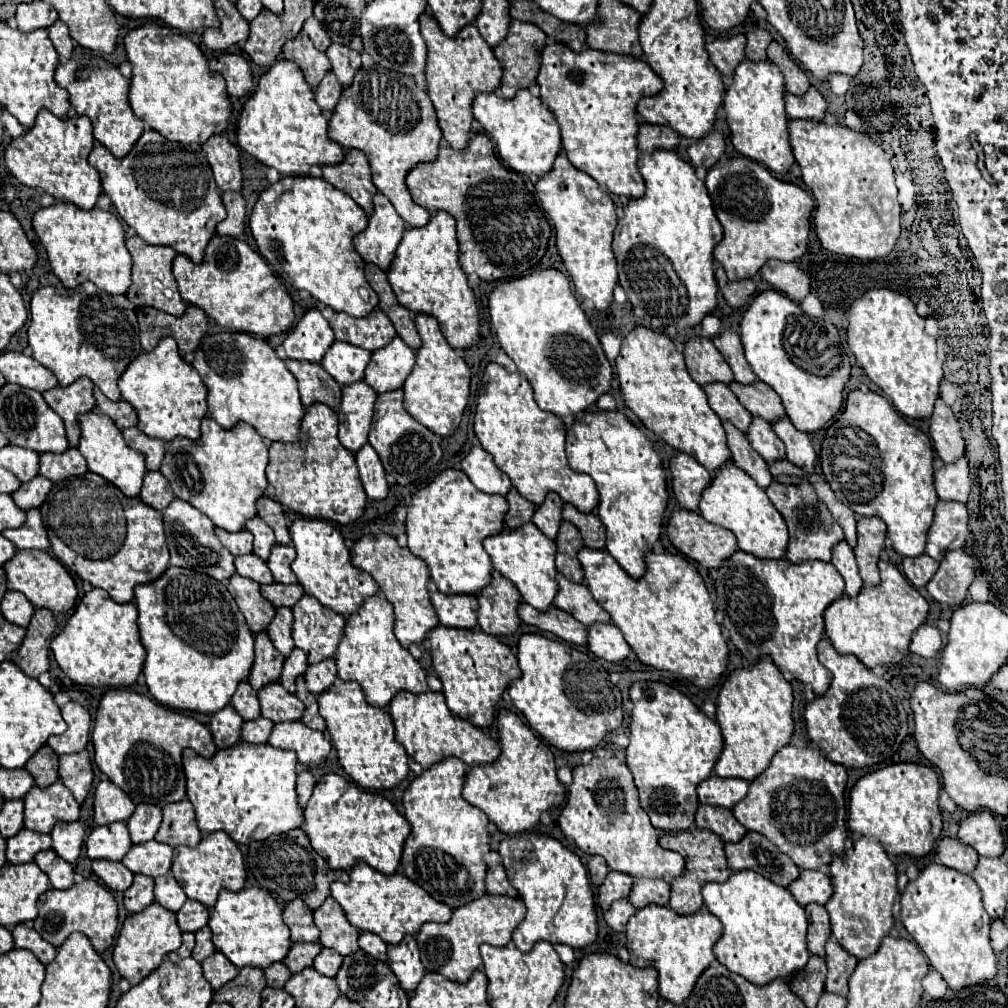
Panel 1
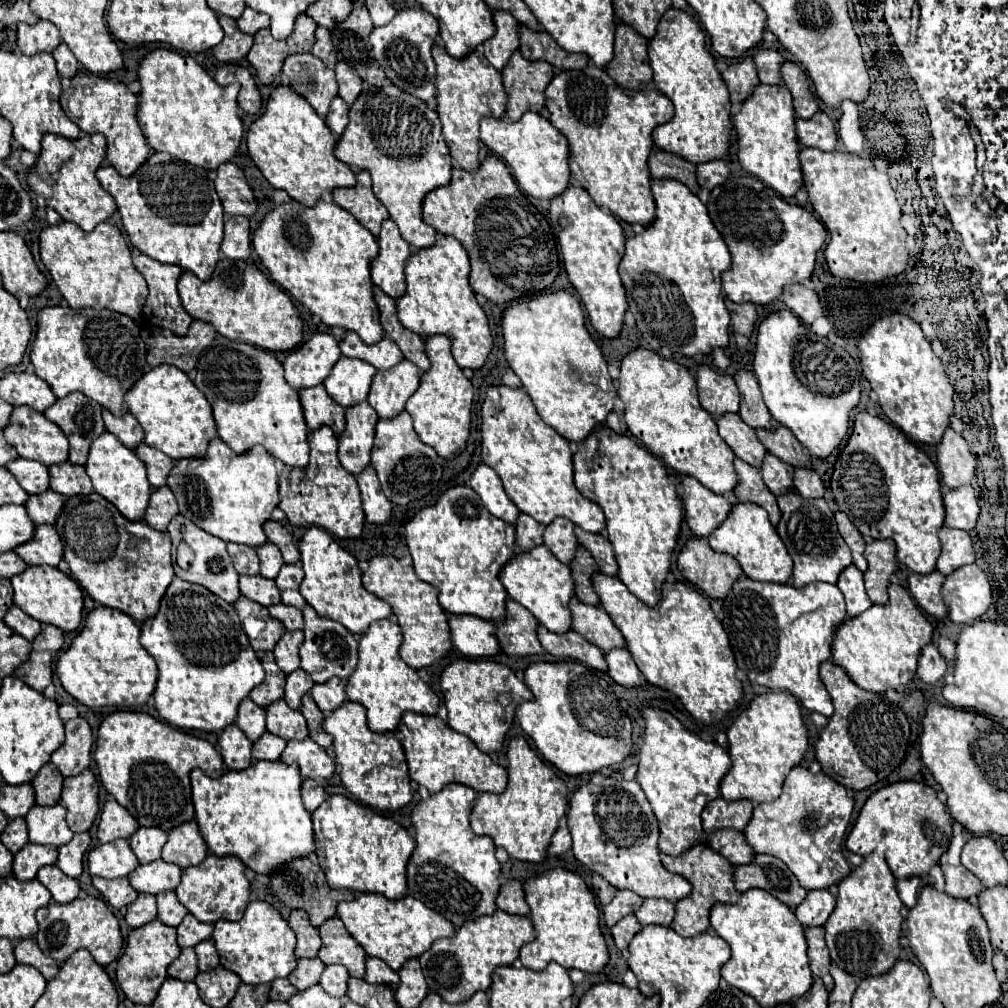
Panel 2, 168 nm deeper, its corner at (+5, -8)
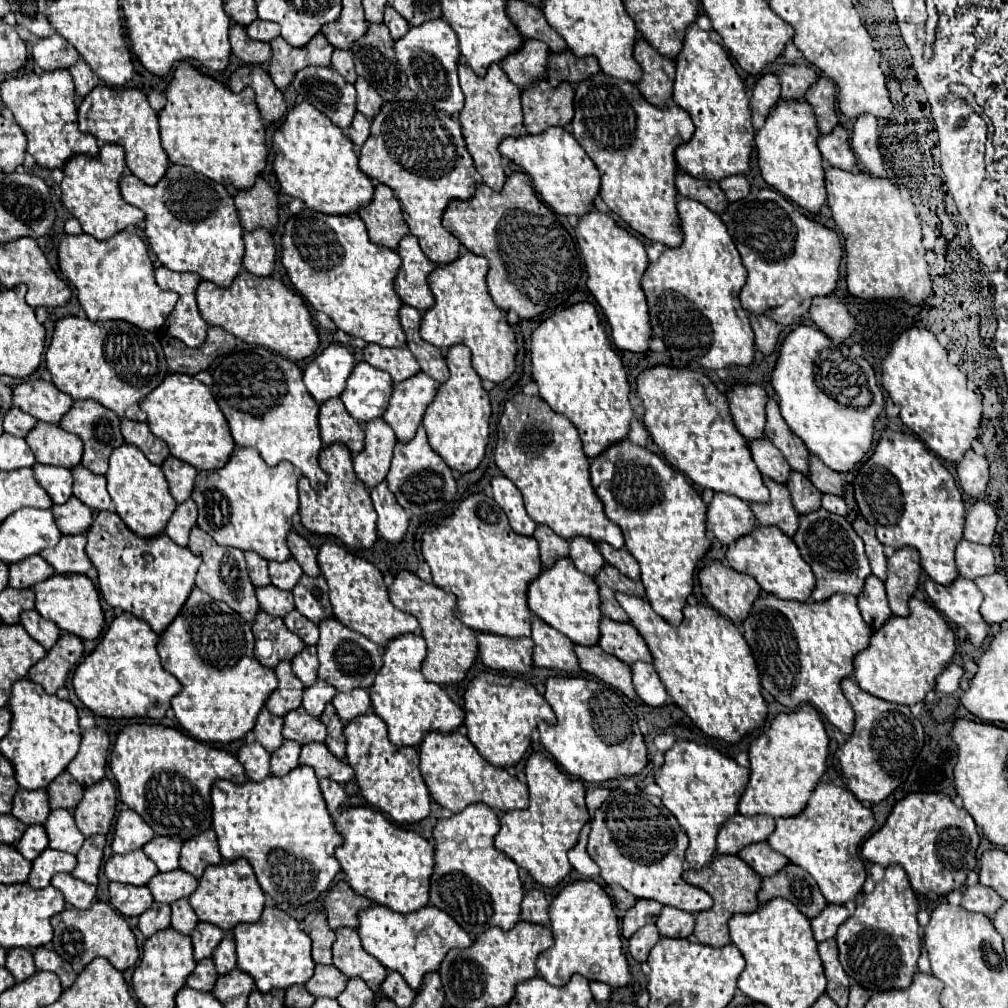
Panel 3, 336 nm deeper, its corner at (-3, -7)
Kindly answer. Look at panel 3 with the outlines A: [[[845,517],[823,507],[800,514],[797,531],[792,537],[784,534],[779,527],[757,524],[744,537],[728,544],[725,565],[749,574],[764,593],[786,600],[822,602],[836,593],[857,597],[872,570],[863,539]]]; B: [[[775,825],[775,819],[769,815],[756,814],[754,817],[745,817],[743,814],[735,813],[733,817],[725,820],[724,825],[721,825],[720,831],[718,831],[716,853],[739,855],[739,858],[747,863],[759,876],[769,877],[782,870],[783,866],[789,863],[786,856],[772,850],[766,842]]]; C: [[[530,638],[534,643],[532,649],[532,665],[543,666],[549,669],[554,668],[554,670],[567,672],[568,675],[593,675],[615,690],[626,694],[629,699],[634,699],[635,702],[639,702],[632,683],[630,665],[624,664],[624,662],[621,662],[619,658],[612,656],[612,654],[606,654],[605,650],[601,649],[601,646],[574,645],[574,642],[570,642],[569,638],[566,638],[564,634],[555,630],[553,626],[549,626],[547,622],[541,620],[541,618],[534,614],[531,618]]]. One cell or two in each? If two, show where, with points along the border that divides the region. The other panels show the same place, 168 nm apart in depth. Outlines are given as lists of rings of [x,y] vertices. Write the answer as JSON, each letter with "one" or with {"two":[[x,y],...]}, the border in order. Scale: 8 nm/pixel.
{"A":{"two":[[792,537],[798,552],[810,567],[815,578],[815,585],[812,588],[810,600]]},"B":{"two":[[765,841],[754,841],[751,844],[745,845],[738,854]]},"C":{"two":[[574,645],[573,650],[583,673]]}}

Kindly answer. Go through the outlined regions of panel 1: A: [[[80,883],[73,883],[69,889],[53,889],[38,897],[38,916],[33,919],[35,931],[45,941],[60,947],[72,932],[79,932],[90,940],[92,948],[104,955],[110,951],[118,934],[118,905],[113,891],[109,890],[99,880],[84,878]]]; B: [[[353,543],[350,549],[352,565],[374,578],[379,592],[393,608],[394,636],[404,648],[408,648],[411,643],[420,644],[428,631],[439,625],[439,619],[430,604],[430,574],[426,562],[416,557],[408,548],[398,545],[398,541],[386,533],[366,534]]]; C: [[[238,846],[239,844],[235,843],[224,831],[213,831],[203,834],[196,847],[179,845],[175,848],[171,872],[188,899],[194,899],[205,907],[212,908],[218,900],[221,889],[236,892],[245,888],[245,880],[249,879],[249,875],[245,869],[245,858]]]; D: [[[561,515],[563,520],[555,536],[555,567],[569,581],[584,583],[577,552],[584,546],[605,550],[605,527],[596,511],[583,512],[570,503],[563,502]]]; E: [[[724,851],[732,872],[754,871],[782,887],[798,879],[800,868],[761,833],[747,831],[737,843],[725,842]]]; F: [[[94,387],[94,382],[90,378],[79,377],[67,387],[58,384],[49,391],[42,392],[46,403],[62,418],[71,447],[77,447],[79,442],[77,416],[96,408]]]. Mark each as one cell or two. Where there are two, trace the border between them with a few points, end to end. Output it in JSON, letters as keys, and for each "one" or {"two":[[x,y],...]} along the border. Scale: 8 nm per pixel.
{"A":"one","B":"one","C":"one","D":{"two":[[563,520],[569,520],[576,527],[584,545]]},"E":"one","F":"one"}

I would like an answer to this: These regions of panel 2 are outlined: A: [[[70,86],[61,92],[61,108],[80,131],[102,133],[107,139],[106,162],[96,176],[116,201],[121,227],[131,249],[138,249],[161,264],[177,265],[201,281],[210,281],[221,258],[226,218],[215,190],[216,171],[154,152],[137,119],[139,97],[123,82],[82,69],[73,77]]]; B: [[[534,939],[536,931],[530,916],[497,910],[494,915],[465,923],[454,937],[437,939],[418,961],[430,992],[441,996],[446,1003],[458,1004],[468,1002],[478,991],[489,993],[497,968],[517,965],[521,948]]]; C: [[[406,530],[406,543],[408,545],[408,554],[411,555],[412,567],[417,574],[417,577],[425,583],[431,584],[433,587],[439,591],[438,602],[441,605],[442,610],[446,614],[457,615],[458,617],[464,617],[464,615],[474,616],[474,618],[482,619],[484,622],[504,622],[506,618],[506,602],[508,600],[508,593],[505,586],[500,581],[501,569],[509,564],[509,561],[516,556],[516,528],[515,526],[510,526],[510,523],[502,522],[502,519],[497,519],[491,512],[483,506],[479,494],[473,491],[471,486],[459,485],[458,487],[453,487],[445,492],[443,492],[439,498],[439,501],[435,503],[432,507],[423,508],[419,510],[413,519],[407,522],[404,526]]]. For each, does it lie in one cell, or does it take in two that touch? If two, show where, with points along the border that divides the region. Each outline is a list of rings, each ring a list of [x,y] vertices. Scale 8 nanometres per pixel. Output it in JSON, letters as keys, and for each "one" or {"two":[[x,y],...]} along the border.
{"A":{"two":[[154,152],[128,177],[123,176],[109,163],[105,162]]},"B":"one","C":"one"}

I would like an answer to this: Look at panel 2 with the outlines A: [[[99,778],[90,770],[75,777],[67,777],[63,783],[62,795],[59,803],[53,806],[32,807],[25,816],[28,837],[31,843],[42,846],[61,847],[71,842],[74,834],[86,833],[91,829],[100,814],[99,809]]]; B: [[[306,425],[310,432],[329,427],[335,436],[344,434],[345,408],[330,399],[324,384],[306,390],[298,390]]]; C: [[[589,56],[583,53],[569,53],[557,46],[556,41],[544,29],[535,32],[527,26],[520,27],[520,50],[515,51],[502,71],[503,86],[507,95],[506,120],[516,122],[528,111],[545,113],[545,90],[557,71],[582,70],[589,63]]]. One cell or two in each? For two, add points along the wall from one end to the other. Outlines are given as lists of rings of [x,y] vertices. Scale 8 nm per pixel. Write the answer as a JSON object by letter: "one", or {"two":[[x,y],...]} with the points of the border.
{"A":{"two":[[61,801],[65,809],[65,822],[73,834]]},"B":"one","C":{"two":[[520,50],[520,54],[525,59],[531,61],[545,60],[557,70]]}}

